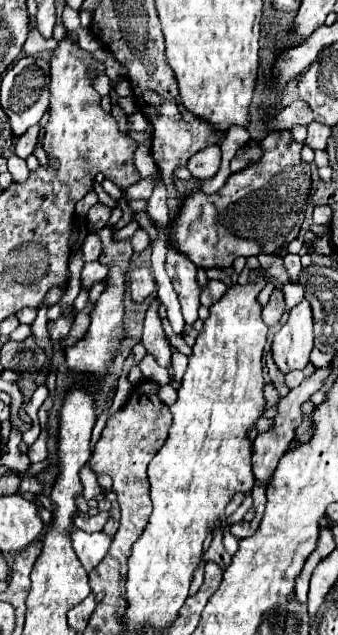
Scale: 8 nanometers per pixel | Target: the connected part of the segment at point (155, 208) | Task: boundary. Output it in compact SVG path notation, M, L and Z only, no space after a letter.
M160 182L160 184L154 188L154 194L150 196L150 200L148 200L148 210L146 210L146 212L156 220L158 226L164 226L166 220L168 220L168 204L166 204L166 200L168 200L166 188L164 188L164 184Z

